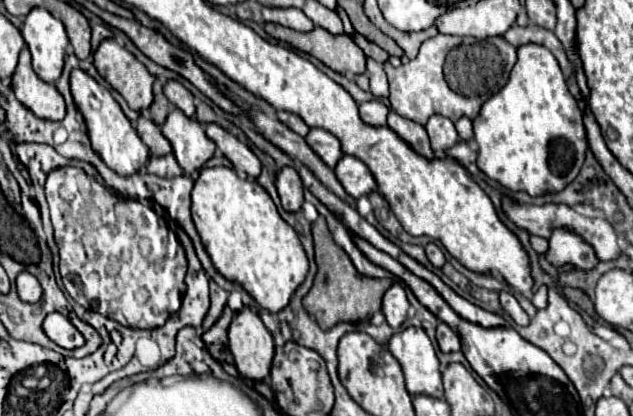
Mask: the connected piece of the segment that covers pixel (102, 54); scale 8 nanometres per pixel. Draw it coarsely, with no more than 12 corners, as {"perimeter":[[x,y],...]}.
{"perimeter":[[115,39],[93,53],[131,109],[153,101],[155,77]]}

